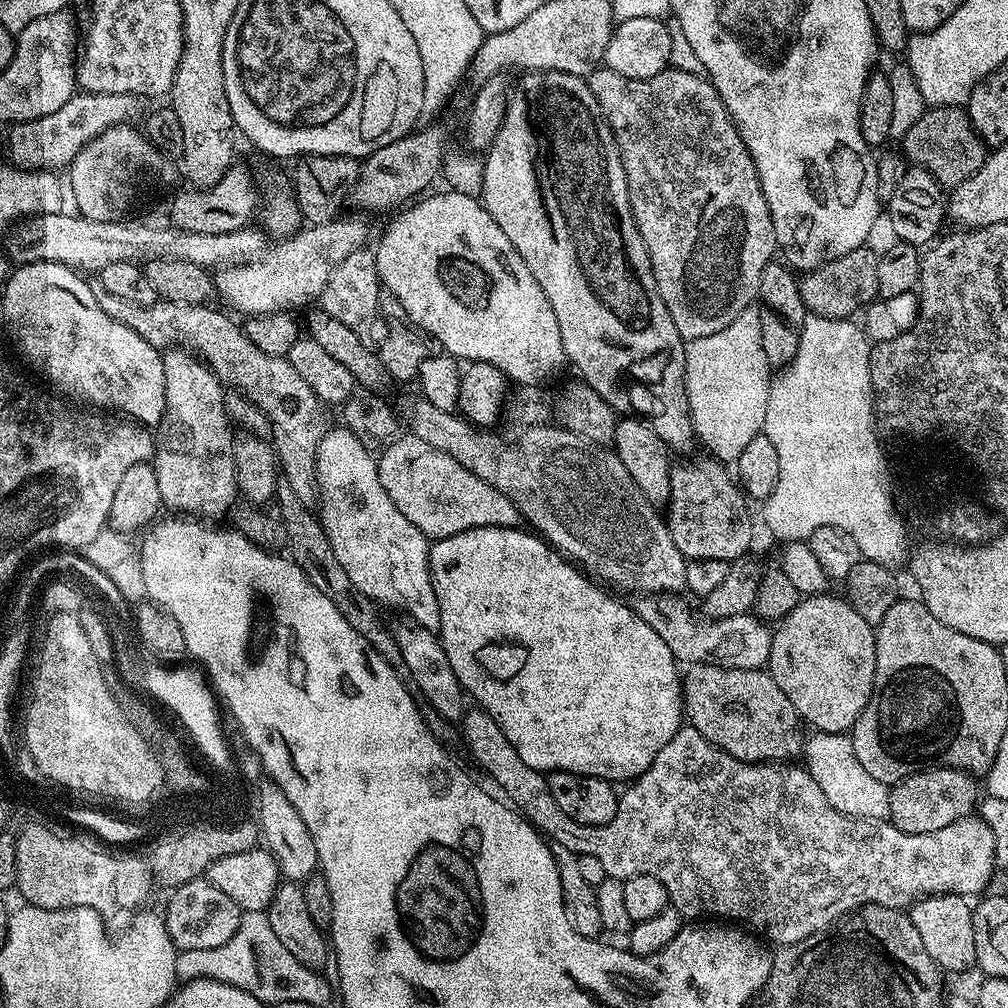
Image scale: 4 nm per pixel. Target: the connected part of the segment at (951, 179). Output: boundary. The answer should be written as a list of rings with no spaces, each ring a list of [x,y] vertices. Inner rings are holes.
[[[929,107],[910,126],[910,130],[902,133],[904,148],[902,155],[909,165],[923,168],[945,189],[951,190],[970,178],[984,165],[986,145],[968,121],[967,111],[958,108]]]

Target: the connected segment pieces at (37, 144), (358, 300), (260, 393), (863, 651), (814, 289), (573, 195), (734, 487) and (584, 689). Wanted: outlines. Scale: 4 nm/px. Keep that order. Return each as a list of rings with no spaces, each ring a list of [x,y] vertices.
[[[85,92],[74,94],[67,102],[66,106],[54,110],[54,114],[46,114],[46,118],[38,118],[37,120],[27,120],[24,124],[11,125],[8,136],[8,152],[11,163],[15,167],[25,170],[60,170],[67,169],[72,163],[72,159],[76,157],[88,143],[94,138],[98,138],[98,134],[102,134],[106,130],[115,128],[117,125],[127,125],[128,120],[136,112],[137,101],[131,96],[119,96],[118,94],[106,94],[105,92]]]
[[[365,246],[342,258],[334,274],[330,274],[318,298],[318,304],[326,314],[330,314],[330,318],[338,318],[338,322],[350,326],[350,330],[354,330],[354,334],[358,334],[364,344],[378,346],[388,333],[384,315],[380,312],[381,291],[380,275],[376,269],[376,253],[371,247]]]
[[[99,282],[92,284],[92,293],[94,302],[98,302],[98,306],[103,312],[110,314],[110,318],[114,318],[114,322],[122,322],[122,326],[134,330],[134,334],[138,334],[138,338],[150,342],[150,346],[154,346],[157,350],[167,350],[179,346],[195,352],[212,369],[221,384],[231,386],[236,390],[246,390],[248,400],[254,402],[254,406],[258,406],[258,410],[262,410],[262,414],[266,414],[270,425],[270,443],[276,453],[279,471],[280,468],[284,471],[283,479],[290,482],[290,490],[294,490],[298,502],[302,502],[306,506],[317,503],[316,451],[320,445],[320,439],[326,431],[326,423],[324,424],[326,408],[314,394],[314,390],[310,390],[310,386],[306,386],[306,381],[298,375],[298,370],[294,370],[294,366],[290,366],[287,358],[271,356],[258,350],[258,346],[254,346],[254,342],[248,340],[245,329],[241,325],[239,328],[227,316],[227,314],[229,315],[227,311],[218,312],[212,308],[213,306],[179,304],[162,299],[157,299],[155,304],[122,302],[122,298],[110,294],[110,290],[106,290],[106,286],[102,286]]]
[[[833,594],[806,596],[800,599],[775,625],[766,670],[778,682],[782,694],[790,698],[794,710],[809,729],[817,732],[851,733],[856,719],[862,714],[874,686],[876,665],[876,629],[869,625],[847,599],[840,600]]]
[[[871,247],[855,248],[850,250],[850,254],[846,254],[842,258],[832,260],[828,264],[823,264],[820,268],[816,268],[812,272],[807,273],[799,281],[800,297],[804,303],[805,309],[813,316],[825,316],[831,320],[846,320],[855,317],[861,310],[868,307],[869,304],[879,295],[877,290],[878,274],[877,274],[877,253],[870,250]]]
[[[529,71],[521,76],[524,77],[513,88],[511,85],[502,124],[483,157],[484,177],[479,199],[490,214],[490,218],[494,218],[498,226],[502,226],[502,234],[510,238],[510,246],[518,250],[522,262],[530,266],[530,274],[534,274],[538,286],[542,286],[542,294],[546,294],[546,302],[550,302],[550,307],[554,310],[554,318],[558,322],[558,334],[562,334],[562,346],[567,363],[569,365],[572,363],[580,371],[579,379],[592,387],[609,404],[614,413],[635,414],[640,418],[650,418],[651,426],[658,434],[658,438],[662,438],[662,442],[668,445],[669,449],[684,448],[694,440],[692,419],[688,413],[688,399],[684,393],[686,341],[678,334],[678,326],[674,326],[674,318],[670,318],[670,310],[666,310],[666,302],[662,302],[656,289],[650,266],[650,254],[646,254],[642,234],[638,234],[638,226],[634,222],[626,186],[626,172],[622,166],[616,139],[612,137],[607,122],[600,114],[594,94],[588,88],[587,79],[561,72]]]
[[[703,455],[697,460],[684,460],[681,464],[671,465],[666,523],[674,538],[674,546],[678,546],[689,561],[722,559],[731,562],[750,552],[752,516],[748,513],[749,501],[733,473],[728,473],[721,461],[711,455]]]
[[[519,527],[514,528],[471,528],[462,534],[454,534],[448,536],[445,540],[437,540],[429,547],[428,565],[432,571],[432,585],[436,591],[438,598],[438,606],[440,607],[440,626],[438,635],[446,650],[446,658],[450,658],[450,666],[454,670],[454,674],[458,678],[458,682],[463,686],[465,693],[469,697],[472,696],[477,705],[483,708],[485,712],[490,714],[490,718],[494,718],[494,722],[498,722],[498,726],[502,726],[502,734],[506,734],[506,738],[510,738],[510,746],[514,746],[514,750],[518,750],[518,758],[522,758],[522,762],[526,762],[526,766],[530,766],[534,770],[543,772],[573,772],[574,774],[582,774],[583,776],[597,776],[603,780],[626,779],[635,781],[654,762],[654,758],[658,758],[658,750],[662,750],[662,746],[666,746],[666,742],[670,742],[670,738],[674,738],[674,734],[682,727],[682,672],[678,667],[678,661],[670,654],[670,646],[666,646],[666,642],[662,638],[658,638],[658,634],[654,634],[654,630],[650,630],[650,626],[646,622],[642,622],[642,618],[627,603],[624,604],[620,600],[615,600],[608,592],[603,592],[599,588],[601,585],[595,579],[589,578],[577,565],[569,562],[565,557],[561,556],[547,540],[539,535],[533,534],[531,531],[520,532]]]

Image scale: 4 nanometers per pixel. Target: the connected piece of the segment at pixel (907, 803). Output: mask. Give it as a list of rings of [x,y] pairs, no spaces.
[[[926,768],[923,772],[914,772],[905,780],[891,785],[890,823],[906,834],[930,834],[934,830],[942,830],[942,826],[950,826],[950,822],[958,822],[964,816],[971,816],[978,808],[976,796],[977,777],[973,773],[965,772],[962,768]]]

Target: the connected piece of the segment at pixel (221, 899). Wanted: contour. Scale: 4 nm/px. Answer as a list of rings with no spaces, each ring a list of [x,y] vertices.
[[[207,878],[191,880],[171,893],[168,909],[162,912],[164,925],[180,952],[186,950],[214,950],[222,942],[230,942],[240,925],[242,910],[227,894]]]

